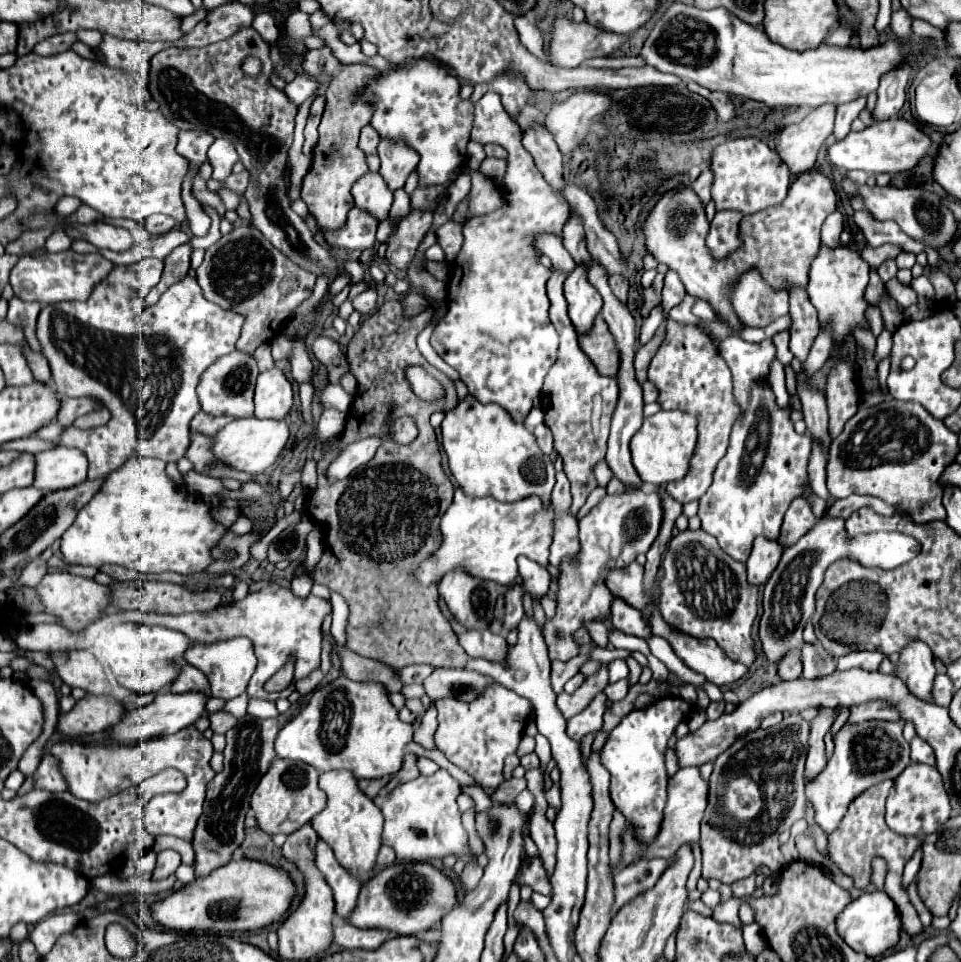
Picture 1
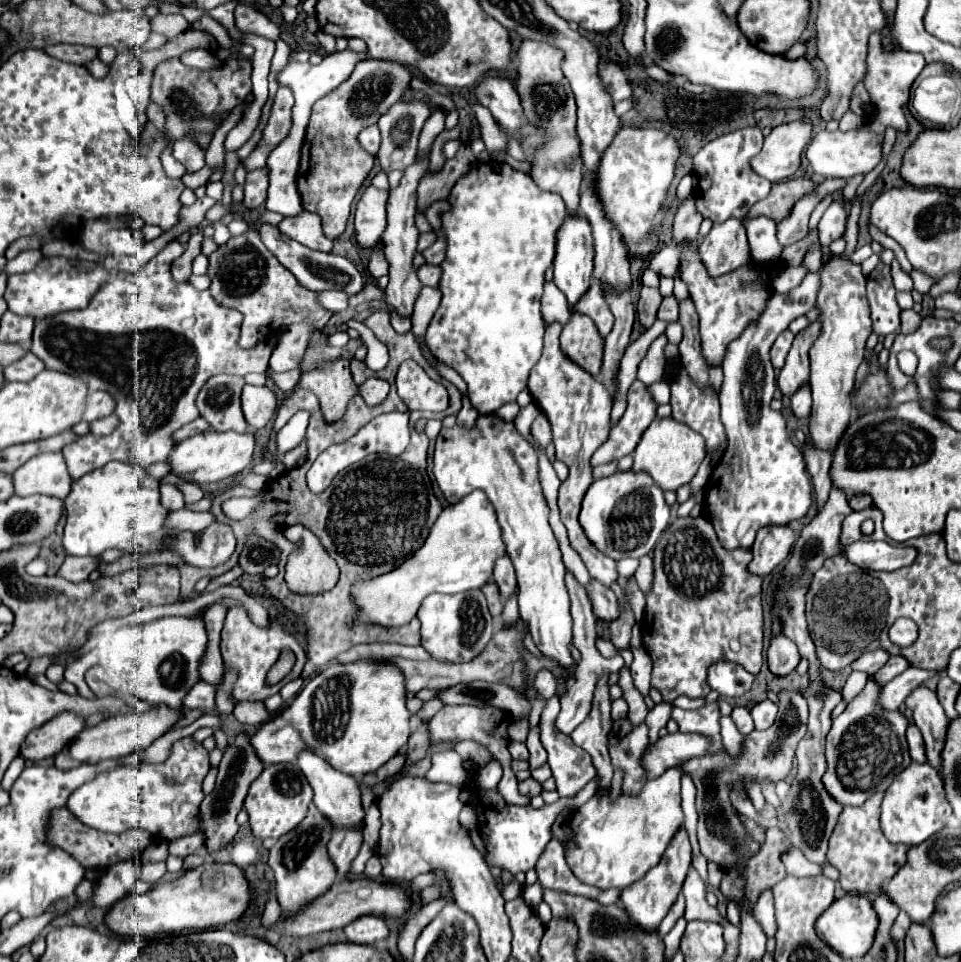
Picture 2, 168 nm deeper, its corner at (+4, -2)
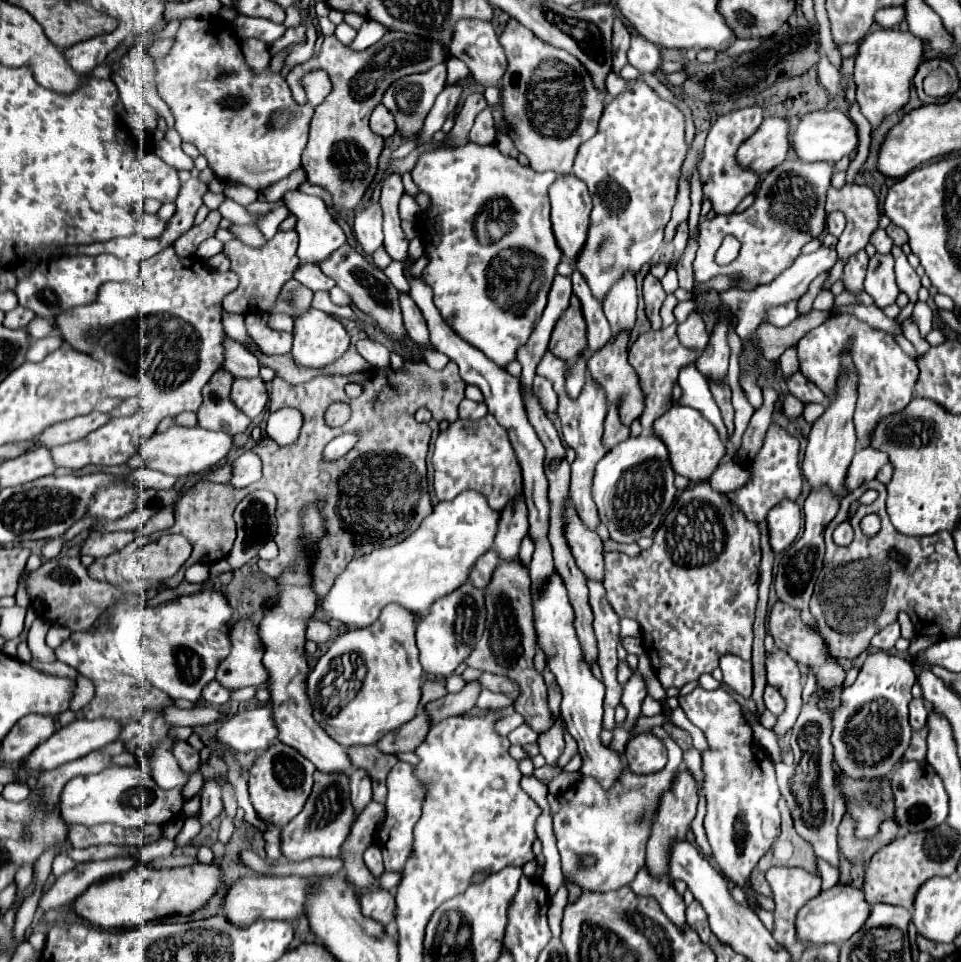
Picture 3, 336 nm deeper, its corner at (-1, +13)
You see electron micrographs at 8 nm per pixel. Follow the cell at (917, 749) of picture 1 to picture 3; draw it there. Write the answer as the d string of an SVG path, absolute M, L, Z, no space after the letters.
M912 698L912 702L910 702L908 708L910 708L910 726L914 730L924 728L926 720L928 720L928 710L924 706L924 700L922 698Z

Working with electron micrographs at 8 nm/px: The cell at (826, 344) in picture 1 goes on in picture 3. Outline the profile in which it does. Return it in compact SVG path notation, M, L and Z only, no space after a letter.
M808 404L808 406L804 408L804 420L812 426L812 424L822 416L824 410L826 410L826 408L824 408L822 404Z

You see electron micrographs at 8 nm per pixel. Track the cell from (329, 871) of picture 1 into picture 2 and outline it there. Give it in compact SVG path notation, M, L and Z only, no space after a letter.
M341 829L341 831L335 831L331 841L327 843L327 851L329 851L333 865L337 867L339 879L349 877L351 863L359 853L361 841L363 841L363 835L359 829Z

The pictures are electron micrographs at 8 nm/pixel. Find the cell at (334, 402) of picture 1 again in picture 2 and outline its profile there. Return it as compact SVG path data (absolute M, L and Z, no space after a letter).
M297 411L287 425L277 433L277 451L285 453L297 447L305 439L305 427L309 423L309 411Z

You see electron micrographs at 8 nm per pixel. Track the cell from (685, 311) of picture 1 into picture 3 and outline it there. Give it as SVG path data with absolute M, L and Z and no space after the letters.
M676 324L664 328L664 330L653 331L650 330L641 336L632 344L630 348L632 352L628 354L628 362L634 366L634 370L638 372L640 376L640 384L642 384L642 390L646 392L646 408L640 416L640 422L642 422L642 428L644 430L652 430L652 424L656 418L660 418L662 414L666 414L670 408L672 408L672 388L674 384L678 382L678 374L684 366L696 362L696 358L700 356L696 350L690 350L690 348L684 348L680 342L678 342L678 336L676 336Z

